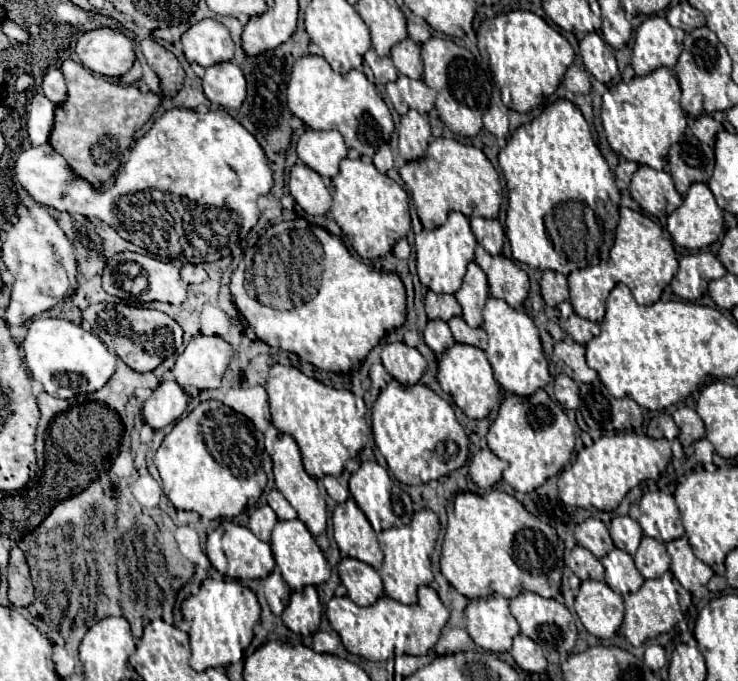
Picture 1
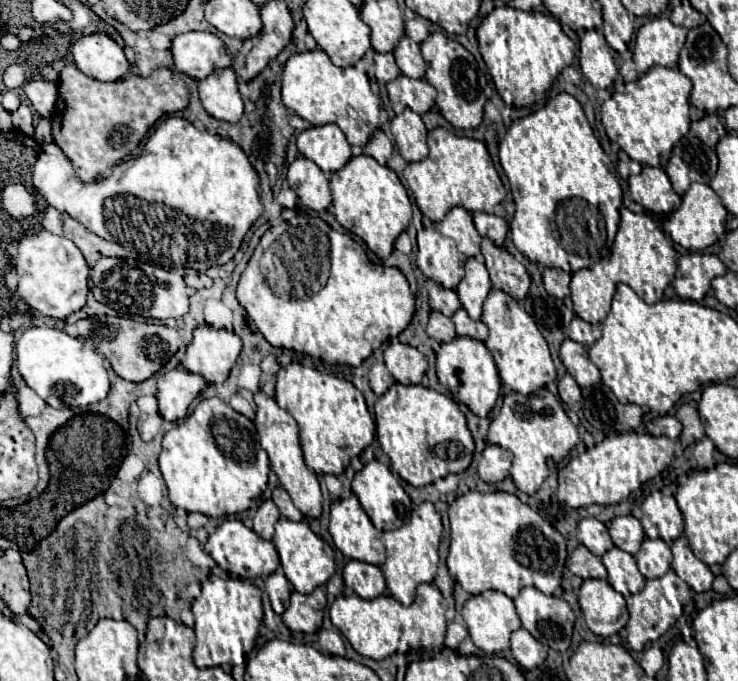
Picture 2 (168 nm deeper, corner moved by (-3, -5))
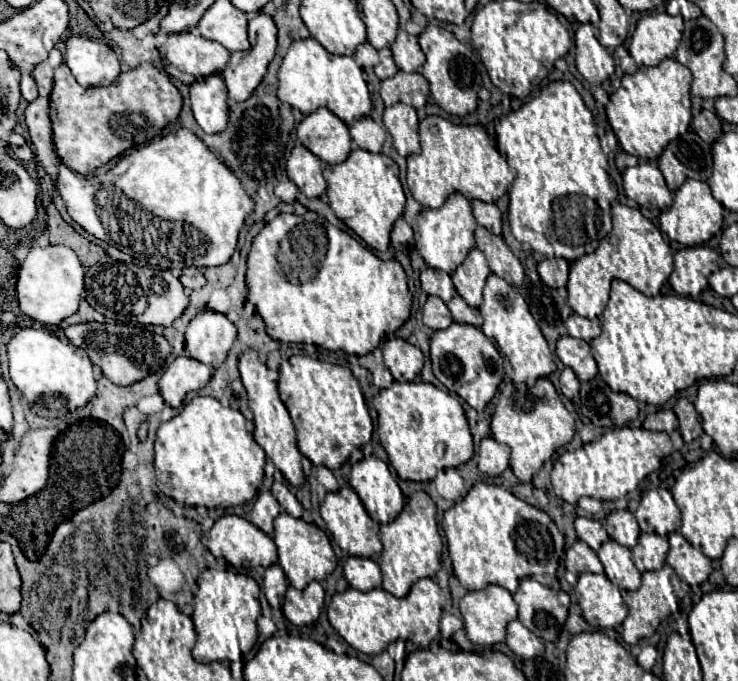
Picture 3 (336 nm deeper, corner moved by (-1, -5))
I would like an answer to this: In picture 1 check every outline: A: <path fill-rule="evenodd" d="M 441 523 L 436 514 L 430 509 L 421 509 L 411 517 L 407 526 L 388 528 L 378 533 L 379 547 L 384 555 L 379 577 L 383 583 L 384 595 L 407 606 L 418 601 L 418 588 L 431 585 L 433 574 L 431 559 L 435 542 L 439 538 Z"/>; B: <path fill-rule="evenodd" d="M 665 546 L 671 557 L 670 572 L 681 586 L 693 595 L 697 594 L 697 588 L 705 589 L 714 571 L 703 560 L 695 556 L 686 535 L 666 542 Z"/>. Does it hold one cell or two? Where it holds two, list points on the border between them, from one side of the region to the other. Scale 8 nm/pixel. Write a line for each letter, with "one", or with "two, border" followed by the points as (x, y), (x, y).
A: one
B: one

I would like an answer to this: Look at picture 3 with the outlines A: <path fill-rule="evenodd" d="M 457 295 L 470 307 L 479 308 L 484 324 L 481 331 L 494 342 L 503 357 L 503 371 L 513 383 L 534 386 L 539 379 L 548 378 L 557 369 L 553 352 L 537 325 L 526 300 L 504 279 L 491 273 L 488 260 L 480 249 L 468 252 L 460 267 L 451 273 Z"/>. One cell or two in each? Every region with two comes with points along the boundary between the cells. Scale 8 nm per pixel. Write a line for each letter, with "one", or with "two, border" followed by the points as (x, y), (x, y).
A: two, border (491, 273), (485, 280), (482, 289), (482, 301), (479, 307)

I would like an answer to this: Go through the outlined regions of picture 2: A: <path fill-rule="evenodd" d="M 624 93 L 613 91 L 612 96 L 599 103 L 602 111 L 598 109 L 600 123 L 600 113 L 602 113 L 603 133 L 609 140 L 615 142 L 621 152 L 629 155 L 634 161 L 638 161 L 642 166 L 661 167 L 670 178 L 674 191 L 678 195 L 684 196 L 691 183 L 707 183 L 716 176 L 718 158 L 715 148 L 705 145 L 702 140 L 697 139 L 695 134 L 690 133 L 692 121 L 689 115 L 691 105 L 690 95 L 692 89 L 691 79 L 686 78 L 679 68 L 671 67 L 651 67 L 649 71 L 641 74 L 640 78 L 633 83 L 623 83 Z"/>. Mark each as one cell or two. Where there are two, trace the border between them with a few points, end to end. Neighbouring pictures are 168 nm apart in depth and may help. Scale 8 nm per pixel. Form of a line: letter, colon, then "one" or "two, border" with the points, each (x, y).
A: two, border (689, 133), (671, 149), (663, 167)

